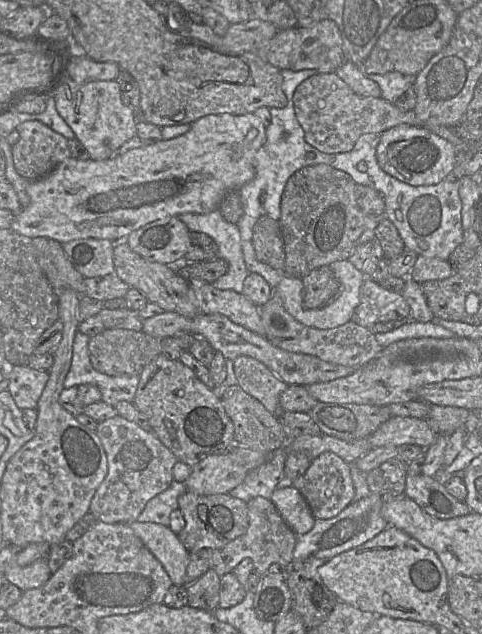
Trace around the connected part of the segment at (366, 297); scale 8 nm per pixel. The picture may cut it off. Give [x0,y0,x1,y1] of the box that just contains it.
[350,278,411,329]

